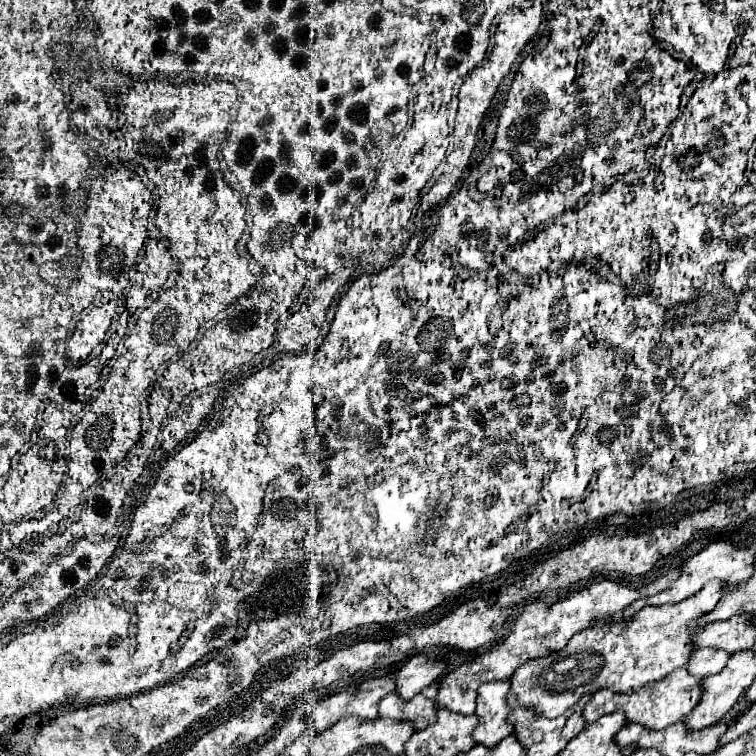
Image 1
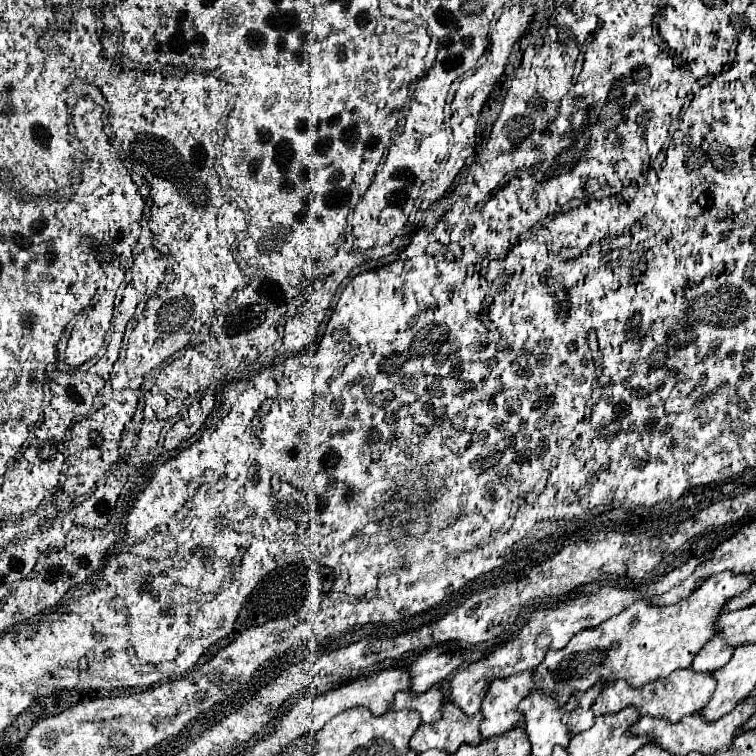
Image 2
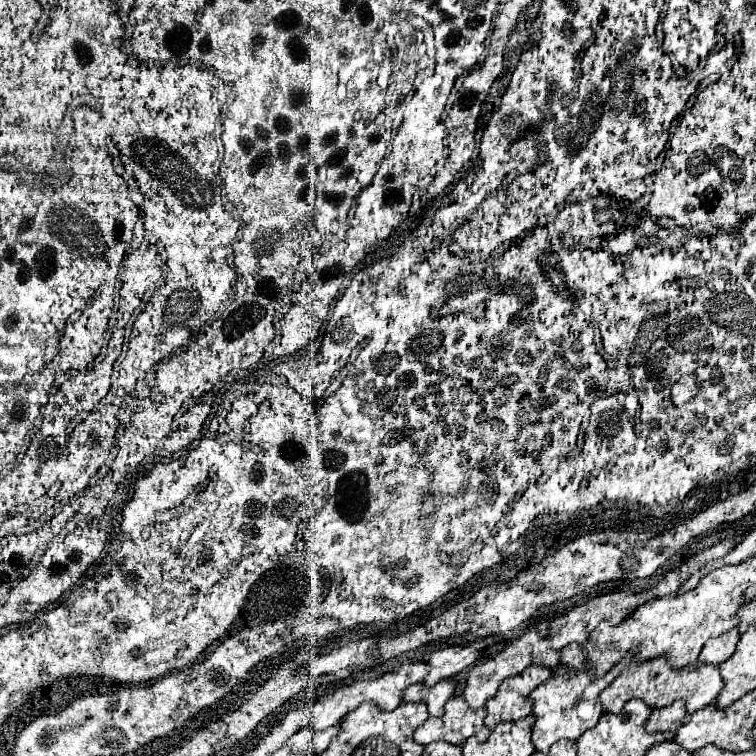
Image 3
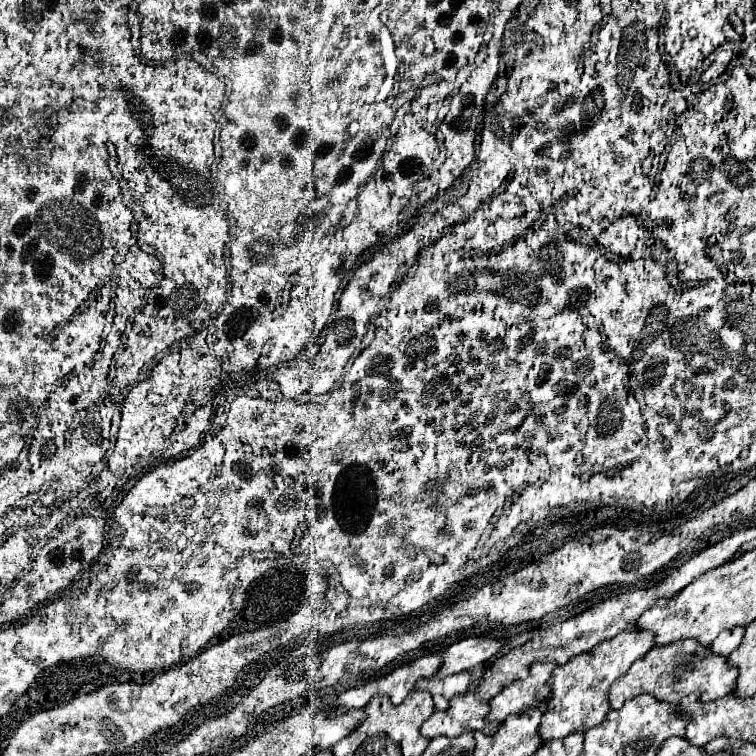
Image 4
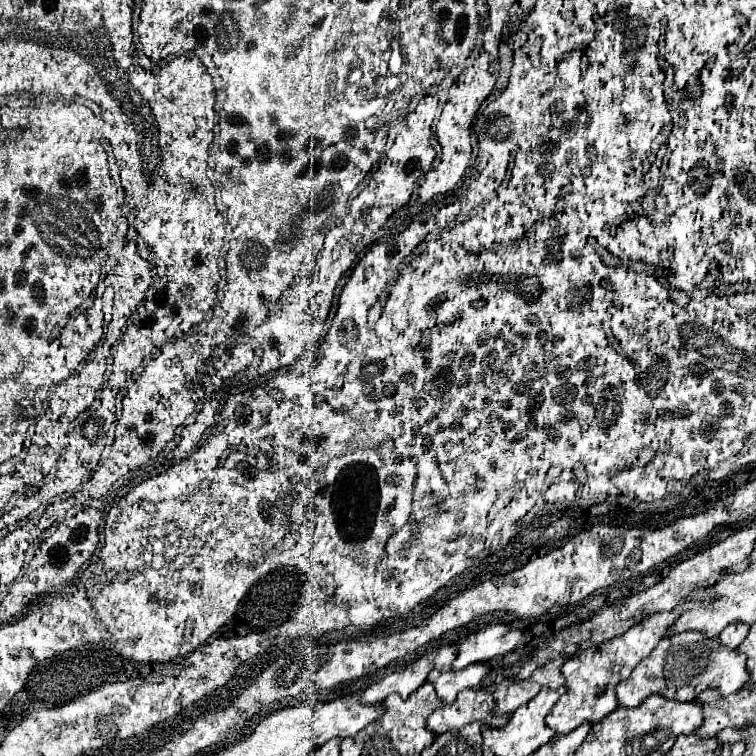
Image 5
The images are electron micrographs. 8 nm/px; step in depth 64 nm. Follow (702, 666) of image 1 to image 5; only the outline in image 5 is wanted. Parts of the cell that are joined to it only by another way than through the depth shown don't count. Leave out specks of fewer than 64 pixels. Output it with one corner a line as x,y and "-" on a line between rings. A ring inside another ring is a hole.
730,624
728,628
724,628
720,632
718,640
720,640
722,646
734,650
734,648
740,646
740,642
746,638
746,634
748,634
748,626
746,624

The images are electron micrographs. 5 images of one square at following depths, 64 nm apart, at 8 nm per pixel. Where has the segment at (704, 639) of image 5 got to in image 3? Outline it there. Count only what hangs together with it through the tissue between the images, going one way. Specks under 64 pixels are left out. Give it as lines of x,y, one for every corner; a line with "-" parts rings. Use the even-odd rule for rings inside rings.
660,660
656,664
640,664
640,668
626,668
606,690
600,694
600,704
604,712
618,714
628,700
642,700
646,702
652,710
660,710
664,706
674,704
676,700
686,702
686,712
696,712
698,708
704,708
712,704
722,688
722,676
718,668
704,666
700,668
698,664
688,664
688,668
674,670
674,668
664,668

